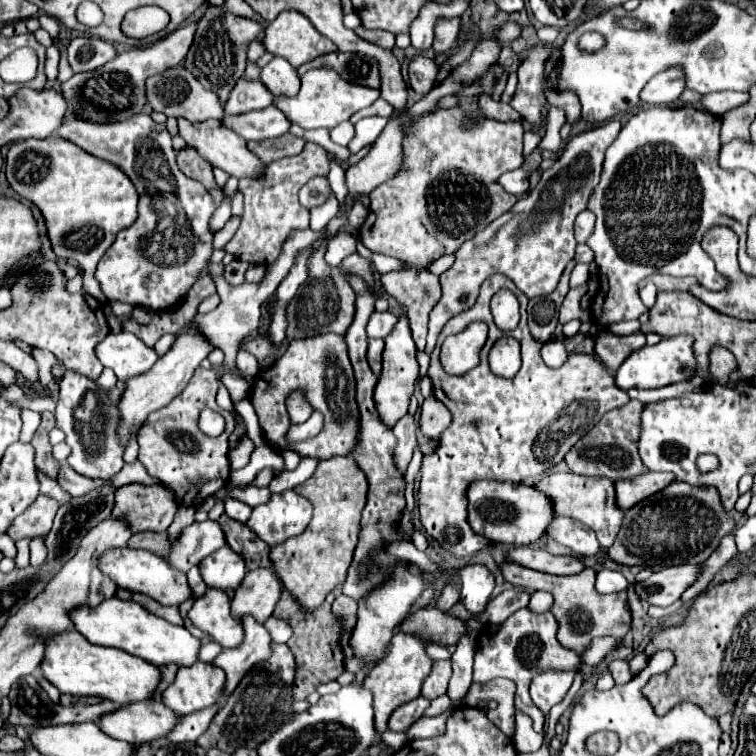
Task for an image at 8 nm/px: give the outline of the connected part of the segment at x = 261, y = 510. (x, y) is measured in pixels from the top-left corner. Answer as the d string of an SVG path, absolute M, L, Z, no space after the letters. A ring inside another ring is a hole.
M295 491L273 493L265 505L253 509L247 527L269 547L305 531L311 521L311 503Z

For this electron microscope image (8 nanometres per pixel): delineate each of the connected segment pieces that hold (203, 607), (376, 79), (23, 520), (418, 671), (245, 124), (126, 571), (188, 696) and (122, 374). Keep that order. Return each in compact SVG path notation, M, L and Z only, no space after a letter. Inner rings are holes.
M207 589L203 597L195 599L189 619L223 647L239 647L243 643L243 625L231 615L231 599L221 589Z
M327 53L321 55L305 65L299 67L299 75L303 75L309 69L317 69L317 67L327 67L337 71L341 77L349 79L351 83L361 83L367 87L379 87L381 85L381 73L379 73L379 63L373 57L367 55L359 55L359 53Z
M39 494L37 501L21 513L17 519L13 519L11 527L7 529L7 535L15 542L22 538L45 539L47 533L53 527L53 517L59 509L59 503L51 497Z
M395 633L389 643L389 651L385 657L369 671L365 677L365 687L373 691L373 707L375 707L375 721L377 721L377 733L383 733L387 729L389 715L403 703L415 699L421 695L421 685L429 677L433 659L425 653L429 647L429 641L421 639L417 633Z
M275 105L265 107L261 111L249 111L245 115L225 115L223 121L227 127L233 127L233 131L243 135L247 141L281 137L291 127L287 115L279 111Z
M113 549L101 557L101 571L109 575L119 587L125 587L135 593L145 593L159 601L161 605L181 605L183 601L193 597L193 591L187 583L187 573L175 571L169 561L161 555L155 555L145 549Z
M197 661L193 667L177 671L177 679L163 691L163 703L179 715L189 715L211 707L225 689L225 671L221 667Z
M109 333L97 345L97 357L101 363L115 371L119 381L127 381L149 371L159 359L153 347L147 347L133 333Z

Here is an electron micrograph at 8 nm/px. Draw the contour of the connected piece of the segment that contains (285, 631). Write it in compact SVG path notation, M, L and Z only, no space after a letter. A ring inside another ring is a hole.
M269 617L265 621L265 627L269 627L269 633L273 635L275 643L287 643L287 639L291 637L291 627L285 621L281 621L281 619Z

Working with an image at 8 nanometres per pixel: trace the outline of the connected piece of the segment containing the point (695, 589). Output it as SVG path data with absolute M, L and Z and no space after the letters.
M727 535L727 537L721 541L721 545L713 551L713 555L711 555L705 563L701 563L703 567L701 567L697 579L693 581L693 585L689 585L689 587L685 589L685 593L681 595L681 601L687 603L687 601L691 601L693 597L697 597L699 593L703 593L703 591L707 589L709 581L727 565L727 561L729 561L731 557L735 557L735 537L733 537L733 535Z

